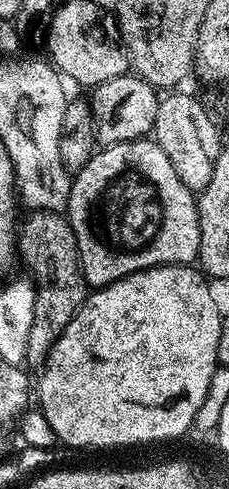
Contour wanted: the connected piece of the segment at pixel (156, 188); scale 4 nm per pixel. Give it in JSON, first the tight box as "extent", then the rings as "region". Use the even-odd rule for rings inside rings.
{"extent":[65,137,199,289],"region":[[[147,137],[96,150],[93,158],[74,176],[65,214],[71,220],[71,228],[77,237],[79,264],[91,289],[107,287],[136,271],[191,265],[199,258],[199,208],[196,196],[183,184],[181,177],[177,177],[173,165],[169,165],[169,157],[165,157],[165,153],[161,153],[161,149]],[[122,199],[139,199],[140,209],[151,215],[151,220],[128,233],[127,243],[131,247],[119,248],[123,243],[123,223],[119,220],[119,202]]]}

